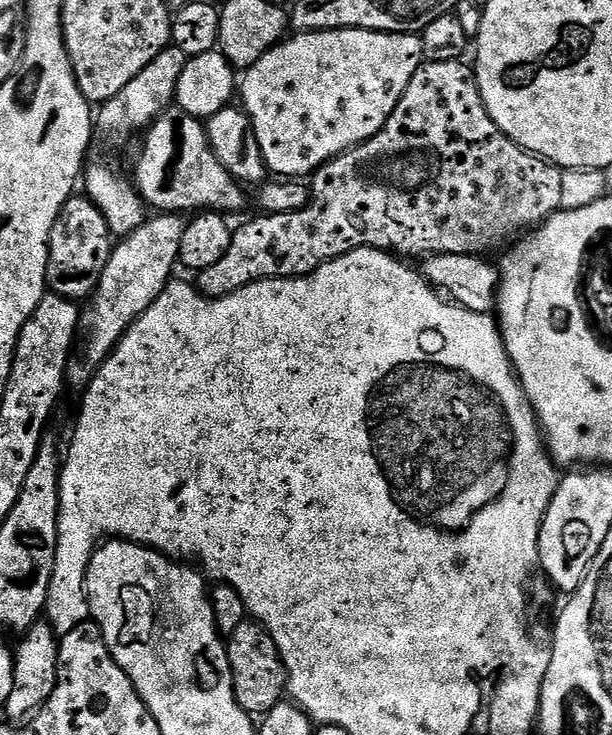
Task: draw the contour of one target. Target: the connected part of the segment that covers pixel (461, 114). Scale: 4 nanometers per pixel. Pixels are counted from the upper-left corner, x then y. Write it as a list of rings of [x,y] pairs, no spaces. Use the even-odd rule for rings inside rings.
[[[464,60],[434,62],[433,64],[425,62],[420,65],[420,68],[414,74],[414,78],[410,78],[410,86],[406,86],[406,94],[402,94],[402,98],[398,102],[394,114],[390,114],[386,126],[382,126],[382,130],[378,134],[374,134],[374,138],[362,142],[342,156],[337,156],[335,160],[325,164],[324,167],[315,172],[310,180],[310,203],[308,207],[303,208],[300,212],[260,214],[257,220],[252,220],[249,224],[242,225],[241,228],[237,227],[232,234],[230,250],[226,250],[226,254],[222,254],[222,258],[218,258],[218,262],[214,262],[214,266],[199,269],[198,287],[205,296],[217,300],[242,290],[247,284],[253,284],[255,280],[308,276],[312,272],[318,271],[323,264],[330,262],[334,257],[353,252],[356,248],[382,248],[386,252],[399,254],[404,258],[409,258],[408,256],[427,258],[444,255],[480,256],[481,254],[488,254],[486,252],[490,251],[491,248],[501,247],[500,249],[503,249],[513,238],[519,237],[533,228],[540,227],[554,213],[561,211],[563,177],[564,172],[557,168],[555,164],[551,164],[550,161],[544,160],[515,144],[498,127],[494,118],[490,118],[490,114],[482,102],[482,94],[471,63]]]

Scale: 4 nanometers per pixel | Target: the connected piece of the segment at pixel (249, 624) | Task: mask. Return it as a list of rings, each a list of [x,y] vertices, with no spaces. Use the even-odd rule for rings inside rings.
[[[246,618],[242,626],[238,626],[238,630],[234,630],[234,634],[227,637],[226,647],[238,706],[242,706],[242,710],[246,710],[253,717],[263,717],[264,713],[285,699],[288,687],[288,671],[274,638],[255,620]]]

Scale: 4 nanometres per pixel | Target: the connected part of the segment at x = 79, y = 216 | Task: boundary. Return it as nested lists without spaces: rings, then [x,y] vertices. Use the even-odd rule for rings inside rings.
[[[84,194],[69,196],[50,230],[46,266],[47,291],[67,300],[87,301],[102,278],[102,270],[106,270],[106,262],[110,262],[113,247],[112,231],[106,218],[102,218],[102,210],[98,210],[96,203]]]

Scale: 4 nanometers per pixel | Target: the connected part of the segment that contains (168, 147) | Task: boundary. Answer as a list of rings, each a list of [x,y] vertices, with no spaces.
[[[179,110],[166,111],[147,129],[143,140],[144,149],[136,160],[134,183],[140,189],[145,205],[152,207],[153,204],[156,210],[164,214],[196,214],[201,210],[229,214],[228,212],[236,212],[243,206],[245,189],[224,169],[222,162],[218,162],[208,141],[208,129],[195,116],[188,116]]]

